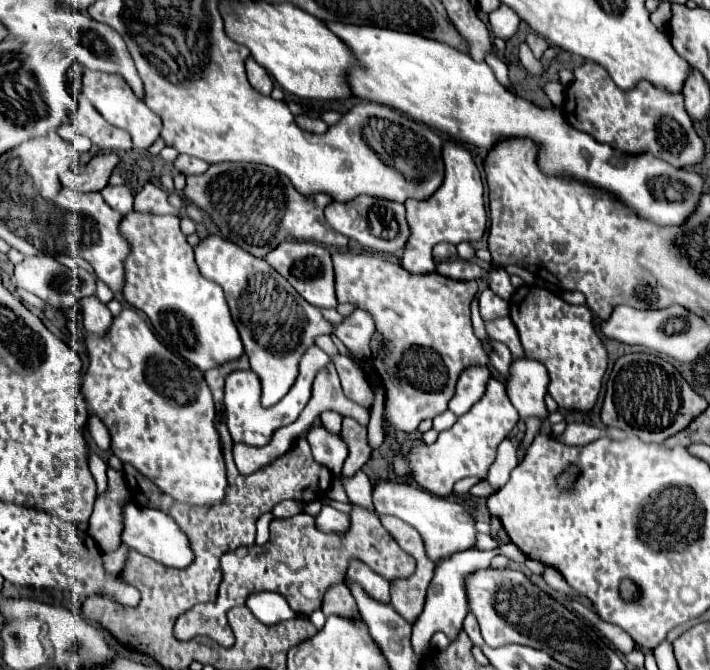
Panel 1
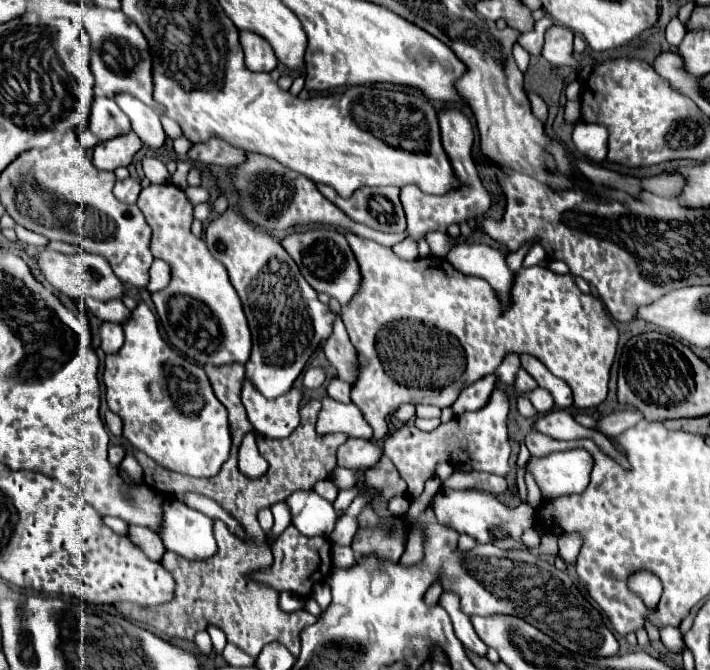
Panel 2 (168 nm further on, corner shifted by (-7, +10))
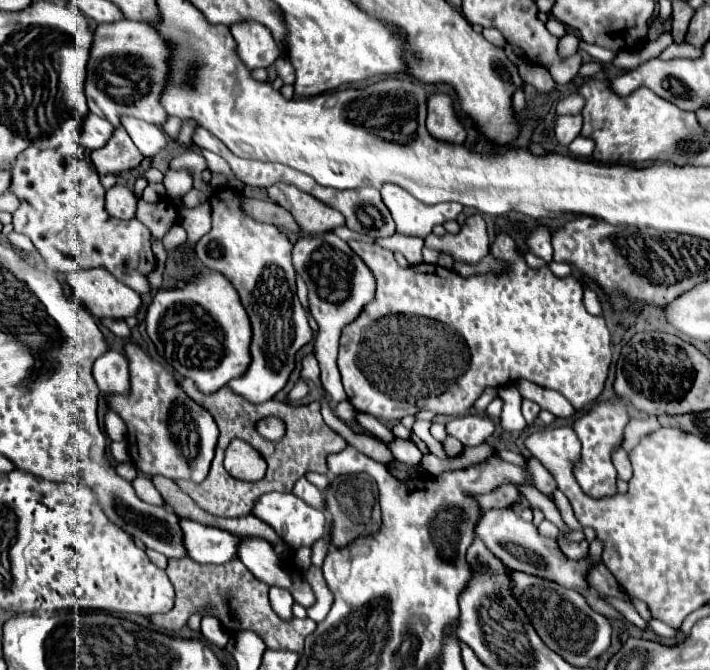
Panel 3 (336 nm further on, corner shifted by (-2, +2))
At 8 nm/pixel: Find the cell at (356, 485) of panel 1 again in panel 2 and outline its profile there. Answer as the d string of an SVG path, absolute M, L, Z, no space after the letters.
M334 468L332 472L334 472L334 474L332 474L330 480L332 480L340 490L344 490L344 488L352 488L352 486L356 484L356 474L350 472L348 468Z

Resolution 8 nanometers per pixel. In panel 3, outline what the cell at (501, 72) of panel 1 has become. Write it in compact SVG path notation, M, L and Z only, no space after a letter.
M537 226L527 238L527 248L529 248L529 252L543 258L545 262L551 262L553 248L551 248L551 232L549 232L549 228L547 226Z

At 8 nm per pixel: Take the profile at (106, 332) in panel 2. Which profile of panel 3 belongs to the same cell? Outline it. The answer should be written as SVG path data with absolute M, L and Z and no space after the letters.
M107 350L93 364L93 378L103 392L127 392L129 390L129 370L127 358L115 350Z

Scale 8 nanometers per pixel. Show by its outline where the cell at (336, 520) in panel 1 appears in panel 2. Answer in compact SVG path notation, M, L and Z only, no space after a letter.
M314 490L308 492L292 492L284 500L290 510L292 524L304 534L304 536L322 536L328 538L336 524L334 508L328 500L318 496Z

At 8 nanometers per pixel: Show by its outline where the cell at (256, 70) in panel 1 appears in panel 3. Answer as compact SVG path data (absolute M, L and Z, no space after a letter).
M235 24L231 26L231 34L237 42L237 54L249 70L269 68L281 54L271 32L267 32L267 28L263 28L261 24Z

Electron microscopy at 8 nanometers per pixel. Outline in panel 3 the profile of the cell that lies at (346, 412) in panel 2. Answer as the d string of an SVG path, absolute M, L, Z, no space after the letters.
M339 402L337 406L335 406L335 416L339 418L339 420L343 420L345 424L355 424L355 416L357 416L357 410L349 404L349 402Z

